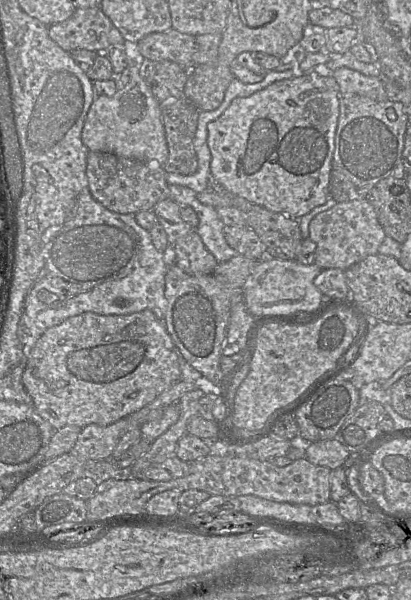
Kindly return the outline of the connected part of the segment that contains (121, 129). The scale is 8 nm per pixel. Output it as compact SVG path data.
M138 60L130 66L130 81L114 95L96 95L82 129L82 141L90 151L109 152L127 159L164 166L168 159L168 144L162 104L140 75L139 65Z

